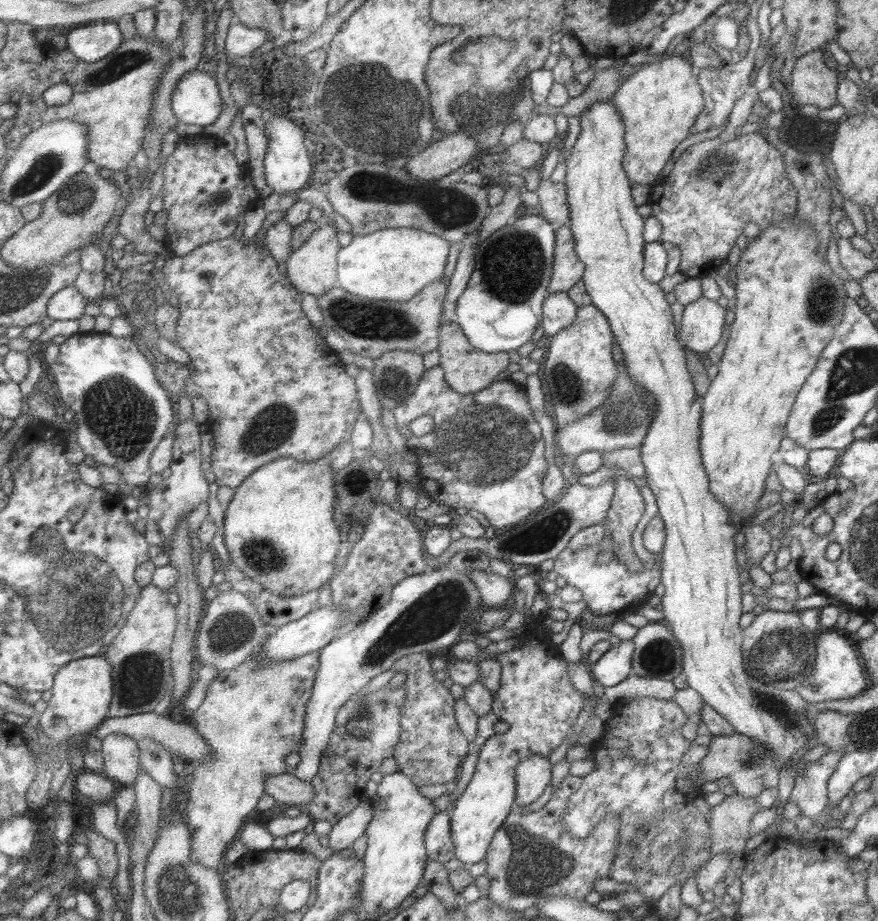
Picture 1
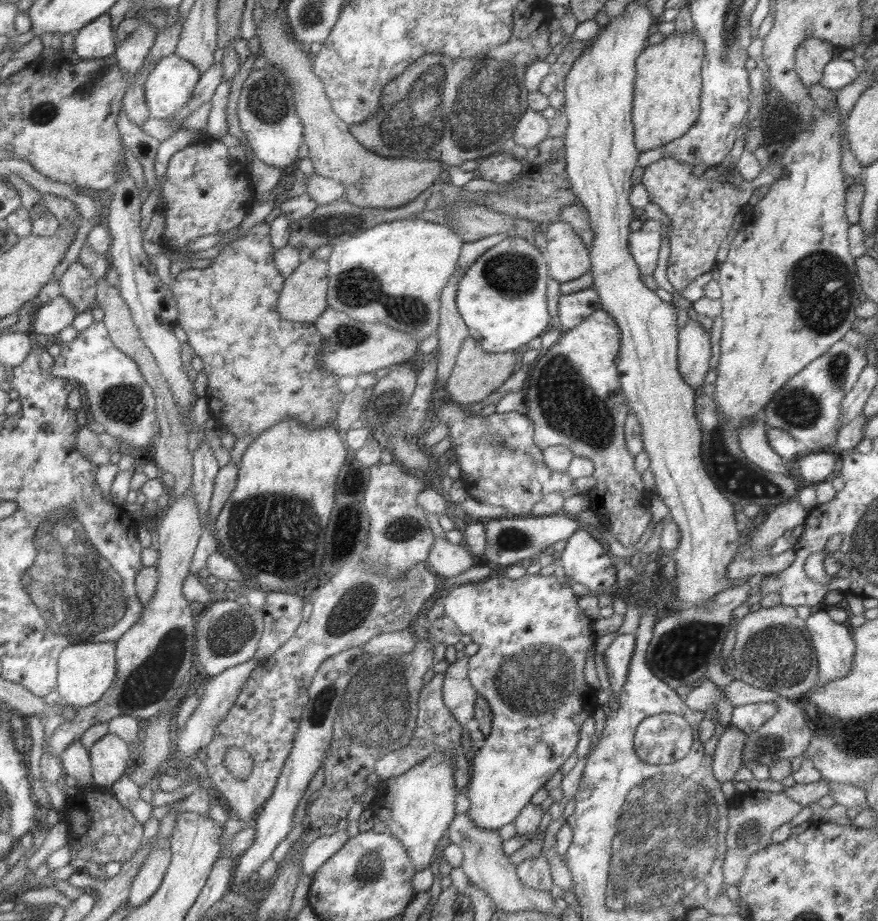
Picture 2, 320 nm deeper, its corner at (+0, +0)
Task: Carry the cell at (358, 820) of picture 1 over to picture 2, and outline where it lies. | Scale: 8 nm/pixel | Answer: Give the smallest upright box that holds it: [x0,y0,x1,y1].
[300,820,348,875]

